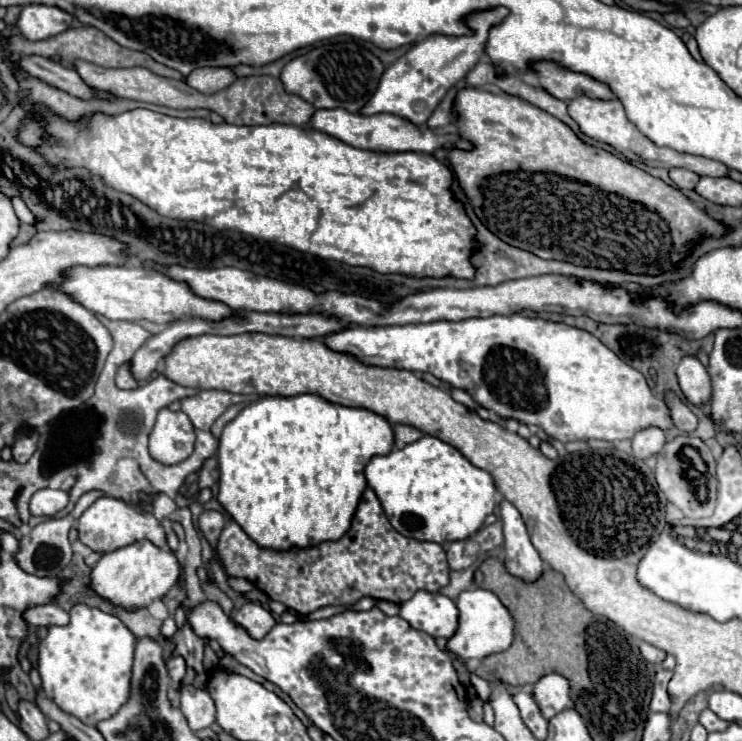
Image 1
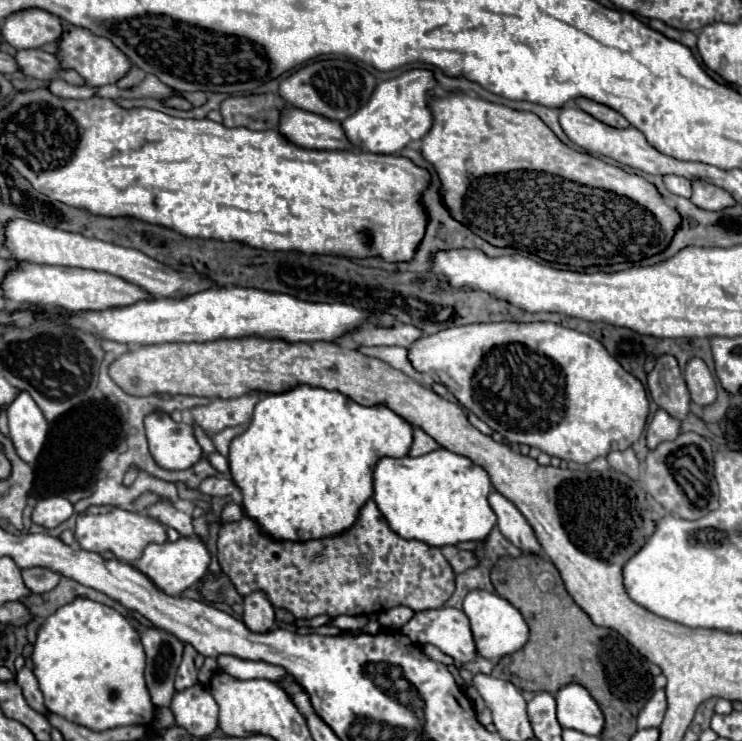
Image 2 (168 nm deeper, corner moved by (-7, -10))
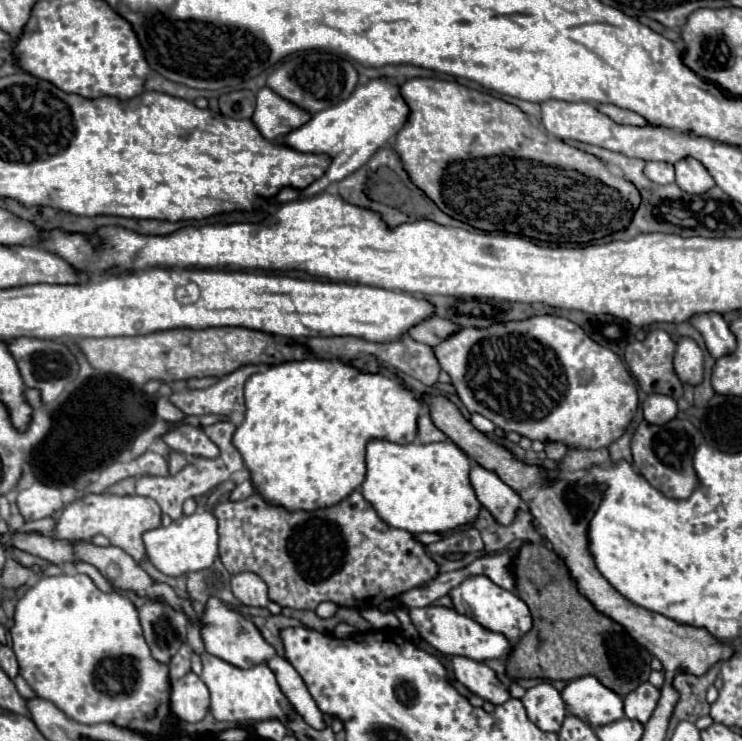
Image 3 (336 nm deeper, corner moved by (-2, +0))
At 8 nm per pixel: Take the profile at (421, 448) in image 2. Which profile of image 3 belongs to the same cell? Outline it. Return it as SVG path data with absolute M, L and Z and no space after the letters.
M421 408L421 414L419 414L419 442L421 444L431 444L431 442L445 442L447 436L431 422L431 416L429 416L429 408Z

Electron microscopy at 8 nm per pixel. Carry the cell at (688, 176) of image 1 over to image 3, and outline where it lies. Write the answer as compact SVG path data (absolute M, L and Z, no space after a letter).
M645 162L643 174L645 174L651 182L655 182L655 184L675 182L673 164L667 164L667 162Z

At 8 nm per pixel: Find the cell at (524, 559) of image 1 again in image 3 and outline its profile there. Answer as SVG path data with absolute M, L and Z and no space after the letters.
M473 464L469 472L469 482L477 494L477 500L497 518L499 524L511 524L515 512L521 504L519 494L509 488L493 470Z

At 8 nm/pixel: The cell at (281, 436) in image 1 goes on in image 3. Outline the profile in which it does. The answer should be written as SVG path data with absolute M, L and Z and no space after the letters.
M305 358L305 360L291 360L291 362L269 366L265 372L253 374L247 380L245 404L247 404L245 420L233 436L233 444L245 460L245 466L251 472L251 480L257 486L257 492L265 494L265 498L273 498L273 502L281 502L281 506L289 506L289 510L317 510L317 506L333 506L333 504L341 502L341 498L345 498L345 494L351 494L365 480L365 442L369 442L373 438L389 438L391 442L401 442L401 444L413 442L417 438L417 418L419 418L419 410L421 410L419 396L405 384L403 378L385 376L381 372L363 374L359 368L355 368L353 364L347 364L339 358Z

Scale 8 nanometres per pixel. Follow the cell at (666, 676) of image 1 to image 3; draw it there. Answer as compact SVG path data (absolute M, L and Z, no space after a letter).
M643 682L625 698L627 718L645 724L651 718L657 702L659 702L659 688L655 688L651 682Z

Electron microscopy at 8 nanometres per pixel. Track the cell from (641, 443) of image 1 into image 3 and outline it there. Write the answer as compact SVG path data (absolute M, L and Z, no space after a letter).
M649 394L643 402L643 412L647 422L669 422L677 414L677 402L665 394Z

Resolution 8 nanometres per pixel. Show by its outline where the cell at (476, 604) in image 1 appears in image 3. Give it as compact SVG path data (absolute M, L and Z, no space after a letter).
M483 574L465 578L459 586L455 586L455 588L449 590L449 598L451 598L451 602L453 602L455 612L473 618L475 622L479 622L479 624L485 626L487 630L505 634L511 642L517 642L517 640L519 640L523 634L527 634L527 632L531 630L531 626L533 626L533 622L531 622L531 612L529 612L527 604L525 604L515 592L509 592L509 590L497 586L495 582L491 582L491 580L489 580L487 576L483 576Z

